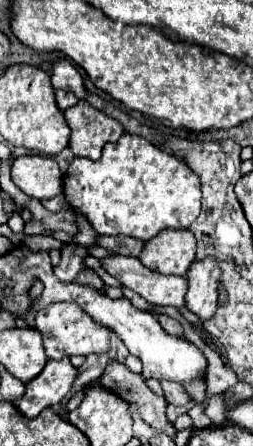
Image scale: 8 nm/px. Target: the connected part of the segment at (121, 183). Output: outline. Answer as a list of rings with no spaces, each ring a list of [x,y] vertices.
[[[123,133],[117,143],[107,143],[99,161],[75,157],[63,177],[63,193],[71,207],[83,213],[101,235],[127,235],[143,241],[153,239],[165,229],[187,229],[201,211],[199,177],[177,157],[157,149],[147,139]]]

